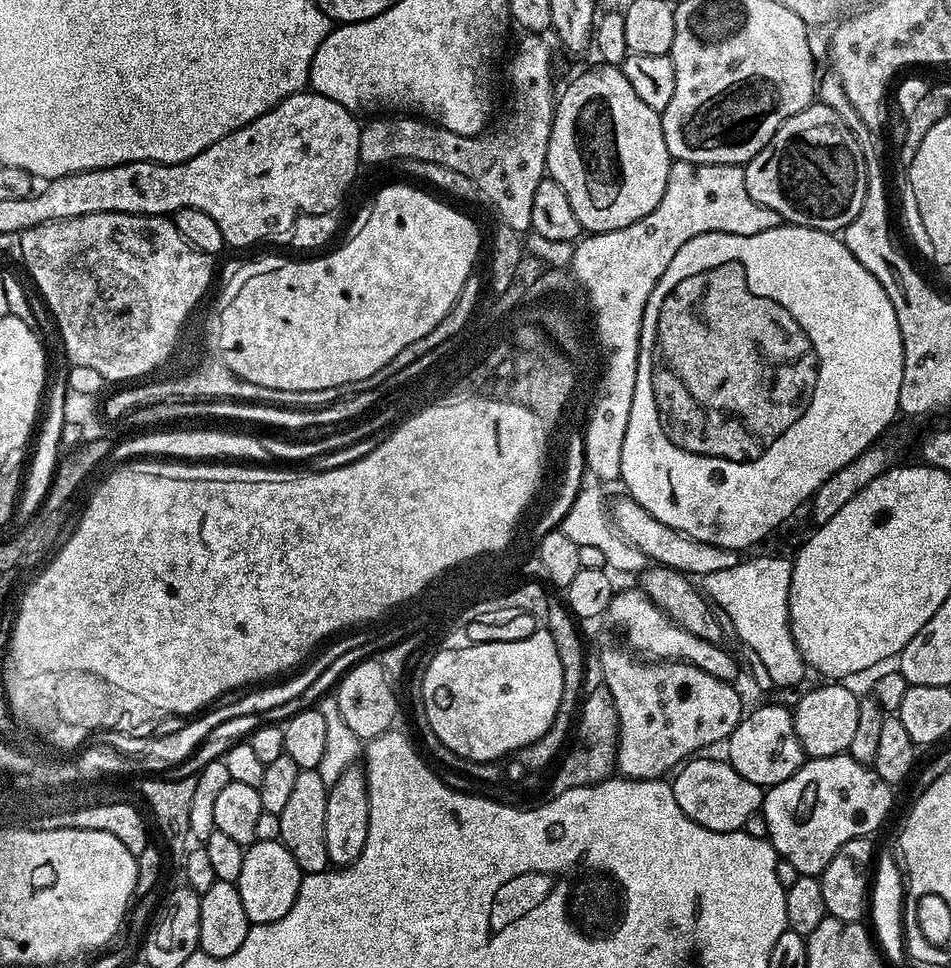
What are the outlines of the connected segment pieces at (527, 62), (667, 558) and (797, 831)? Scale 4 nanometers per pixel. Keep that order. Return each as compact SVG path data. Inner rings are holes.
M528 34L525 40L516 48L516 57L512 60L512 113L501 128L493 127L485 130L479 136L459 136L447 132L423 118L412 114L384 114L372 118L360 130L360 163L388 164L391 160L403 162L406 160L421 160L434 162L438 166L446 166L450 170L458 170L458 174L466 174L470 182L474 182L477 193L485 196L496 207L499 219L509 224L521 234L527 233L532 226L534 214L534 192L538 190L538 182L546 178L548 167L548 147L552 123L556 117L557 93L552 93L552 48L540 34Z
M621 495L621 500L612 500L610 511L612 519L624 537L638 550L642 550L649 561L659 567L669 568L675 572L682 572L689 578L703 578L706 574L714 574L717 570L730 570L730 566L739 564L742 556L735 548L714 546L710 542L702 542L658 522L650 510L646 510L631 496Z
M817 756L805 759L793 776L771 785L764 793L762 817L768 827L767 839L771 840L776 855L793 868L793 873L801 876L819 877L830 866L830 858L854 838L871 837L884 824L888 811L892 808L893 785L878 778L876 769L858 762L853 756Z

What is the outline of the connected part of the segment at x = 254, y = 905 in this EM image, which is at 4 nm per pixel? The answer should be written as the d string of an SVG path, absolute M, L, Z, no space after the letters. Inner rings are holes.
M279 840L262 841L247 845L242 858L242 910L246 910L249 925L272 924L281 920L294 906L294 898L298 898L298 890L302 873L298 862L294 862L294 854L286 850Z

